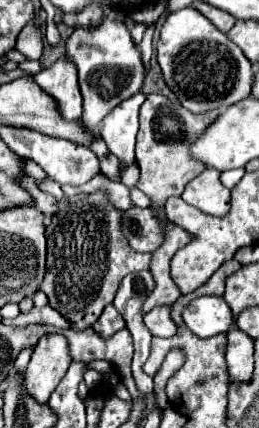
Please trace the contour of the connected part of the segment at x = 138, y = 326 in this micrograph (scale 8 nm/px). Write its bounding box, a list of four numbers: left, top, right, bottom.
[113,270,155,392]

